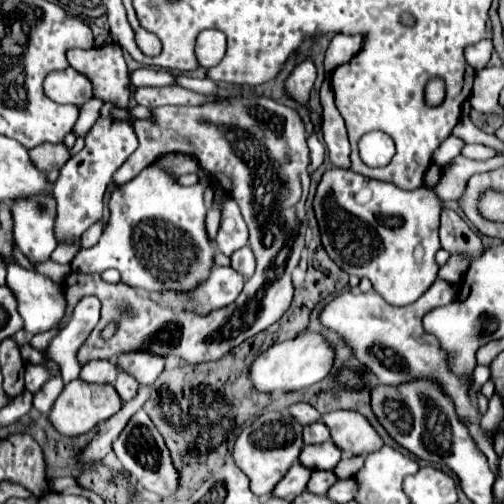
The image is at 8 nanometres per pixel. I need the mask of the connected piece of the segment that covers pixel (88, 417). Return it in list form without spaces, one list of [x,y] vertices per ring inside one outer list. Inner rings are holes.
[[[77,378],[77,380],[69,382],[63,388],[63,392],[59,394],[59,398],[55,400],[55,406],[49,412],[49,420],[61,434],[77,436],[77,434],[89,432],[101,420],[105,422],[107,418],[117,414],[121,410],[121,406],[123,406],[123,402],[117,396],[117,390],[111,388],[111,384],[99,384],[99,386],[97,384],[85,384],[85,380]]]

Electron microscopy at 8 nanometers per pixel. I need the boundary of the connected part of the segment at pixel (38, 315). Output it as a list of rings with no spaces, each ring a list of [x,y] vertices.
[[[7,264],[7,286],[13,290],[13,294],[19,300],[19,314],[25,322],[27,334],[35,336],[35,334],[49,332],[65,318],[67,300],[63,296],[63,288],[59,284],[55,284],[53,280],[49,280],[47,276],[41,276],[39,272],[23,268],[19,264]]]

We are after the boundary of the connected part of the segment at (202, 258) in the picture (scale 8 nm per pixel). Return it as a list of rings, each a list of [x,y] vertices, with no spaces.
[[[157,162],[149,168],[141,170],[131,182],[119,186],[109,200],[111,220],[107,228],[103,230],[101,240],[83,252],[81,256],[73,260],[71,270],[79,270],[83,274],[101,274],[107,268],[115,268],[121,274],[121,280],[129,286],[143,288],[149,292],[193,292],[205,276],[209,276],[209,268],[215,264],[215,242],[209,238],[205,228],[205,214],[207,206],[203,200],[203,184],[195,186],[181,186],[173,176],[167,172],[161,172],[157,168]]]

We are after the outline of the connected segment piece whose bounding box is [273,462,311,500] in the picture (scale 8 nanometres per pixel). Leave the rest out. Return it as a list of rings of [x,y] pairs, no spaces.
[[[297,462],[297,464],[293,464],[293,468],[285,474],[285,478],[281,480],[281,484],[277,484],[277,488],[273,490],[273,494],[279,496],[279,498],[285,498],[285,500],[295,500],[301,492],[307,490],[309,478],[311,478],[311,470]]]

